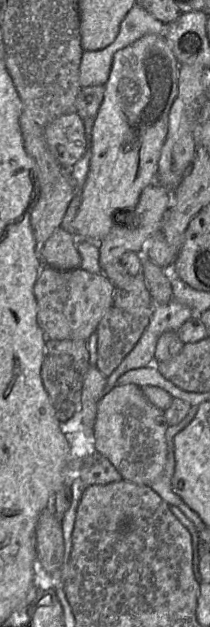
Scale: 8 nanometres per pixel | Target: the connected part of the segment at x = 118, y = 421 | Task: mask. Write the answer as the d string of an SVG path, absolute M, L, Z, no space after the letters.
M135 384L116 385L98 403L94 424L95 449L105 456L117 469L123 479L149 486L163 472L167 460L166 430L168 428L164 411L154 406Z

